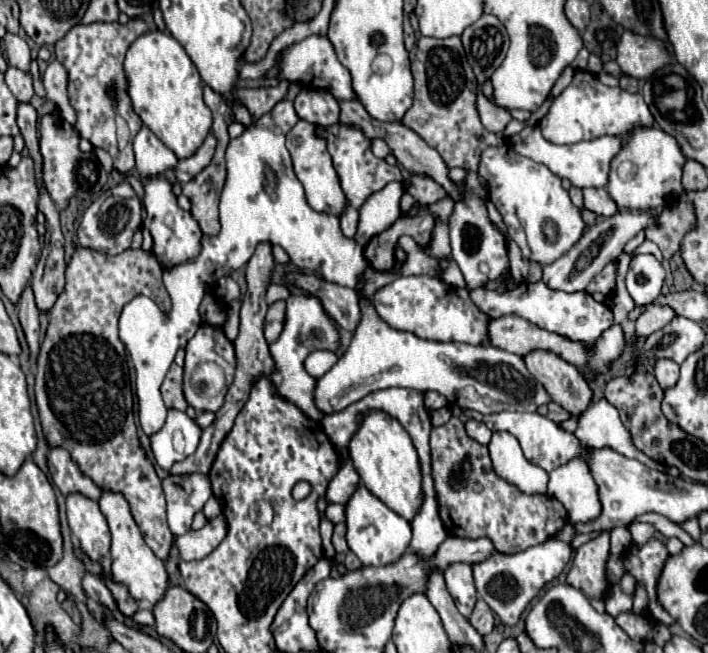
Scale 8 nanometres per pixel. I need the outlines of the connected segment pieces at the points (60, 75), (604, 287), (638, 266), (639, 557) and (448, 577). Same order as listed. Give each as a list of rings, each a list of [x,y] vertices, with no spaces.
[[[59,61],[49,63],[47,71],[43,73],[43,85],[47,99],[51,99],[61,109],[61,117],[75,125],[75,109],[71,109],[67,99],[67,69]]]
[[[614,262],[606,265],[593,279],[593,283],[589,283],[587,287],[587,293],[605,293],[605,295],[613,295],[615,293],[615,264]]]
[[[633,255],[627,273],[627,291],[637,305],[653,301],[663,287],[665,267],[655,255]]]
[[[649,539],[639,551],[635,545],[631,545],[625,553],[627,573],[631,573],[637,579],[637,583],[645,583],[651,601],[657,599],[655,587],[657,587],[657,579],[661,575],[661,569],[667,557],[669,557],[667,547],[657,539]]]
[[[455,563],[445,571],[445,583],[447,591],[455,599],[455,605],[463,617],[469,617],[475,601],[477,601],[477,591],[473,583],[473,573],[471,567],[465,563]]]

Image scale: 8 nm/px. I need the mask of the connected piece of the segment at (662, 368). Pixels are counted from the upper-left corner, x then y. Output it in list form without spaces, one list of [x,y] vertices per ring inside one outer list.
[[[657,359],[655,363],[655,377],[663,389],[669,389],[679,379],[679,365],[671,359]]]

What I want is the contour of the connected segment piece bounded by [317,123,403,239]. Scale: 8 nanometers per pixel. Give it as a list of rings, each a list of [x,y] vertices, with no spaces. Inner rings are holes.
[[[331,125],[331,127],[319,127],[317,133],[321,137],[327,139],[329,143],[329,153],[333,157],[333,165],[335,165],[335,171],[339,175],[339,183],[341,183],[341,189],[345,193],[345,199],[347,199],[347,209],[343,211],[343,217],[339,217],[341,221],[341,229],[343,229],[343,235],[347,239],[353,239],[355,233],[357,233],[357,221],[359,221],[359,209],[361,205],[365,203],[365,199],[383,189],[387,183],[391,181],[403,181],[401,177],[401,169],[397,165],[389,165],[385,163],[383,159],[377,159],[373,153],[371,153],[371,147],[369,147],[369,139],[359,131],[359,129],[353,129],[353,127],[347,127],[347,125]]]

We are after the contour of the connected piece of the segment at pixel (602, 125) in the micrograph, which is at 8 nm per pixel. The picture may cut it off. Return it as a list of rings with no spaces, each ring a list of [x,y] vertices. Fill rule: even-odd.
[[[575,71],[571,85],[551,101],[551,107],[539,121],[539,127],[547,141],[557,145],[573,145],[603,135],[627,137],[627,133],[631,133],[631,125],[653,123],[655,119],[639,93],[627,93],[621,87],[607,87],[597,79],[597,75],[589,71]]]

